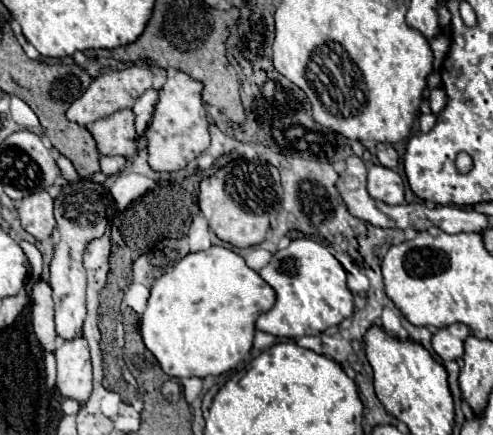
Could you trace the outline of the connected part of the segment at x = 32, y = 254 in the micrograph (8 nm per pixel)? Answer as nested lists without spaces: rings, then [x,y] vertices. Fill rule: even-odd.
[[[20,241],[20,247],[24,249],[24,253],[26,253],[28,261],[30,261],[30,267],[32,267],[32,277],[30,277],[28,285],[26,285],[26,289],[28,289],[28,293],[30,293],[32,283],[36,281],[36,275],[40,275],[40,251],[38,251],[32,243],[28,243],[28,241]]]

